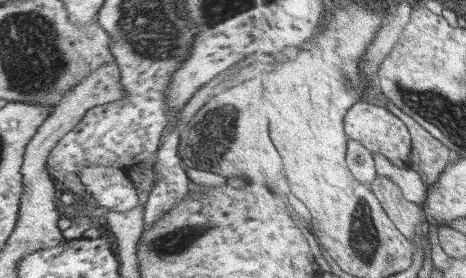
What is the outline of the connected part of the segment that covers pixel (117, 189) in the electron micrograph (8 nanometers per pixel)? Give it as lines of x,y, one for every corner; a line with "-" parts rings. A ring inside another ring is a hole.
85,166
79,168
79,181
91,193
91,203
109,211
129,211
140,203
139,193
125,170
115,166

